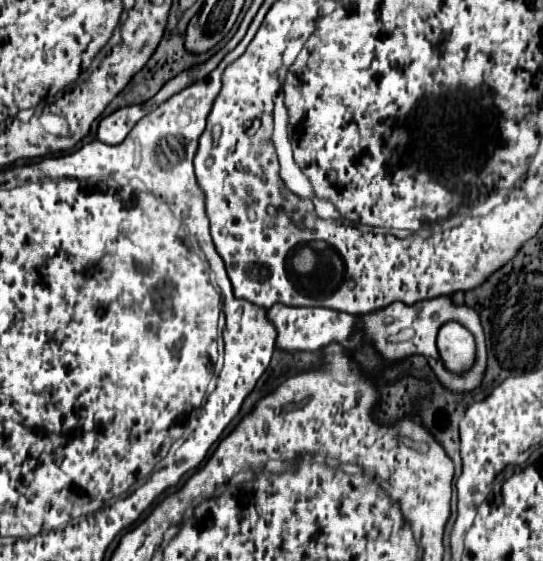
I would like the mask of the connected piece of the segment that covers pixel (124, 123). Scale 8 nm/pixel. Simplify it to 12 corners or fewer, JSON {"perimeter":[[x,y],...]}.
{"perimeter":[[149,103],[117,109],[100,121],[99,141],[121,143]]}

